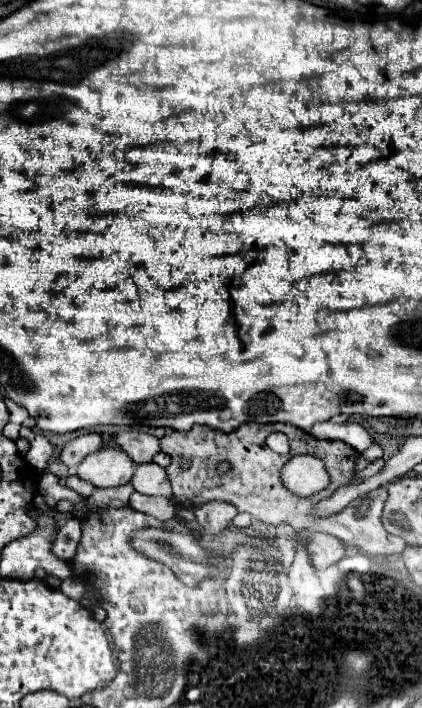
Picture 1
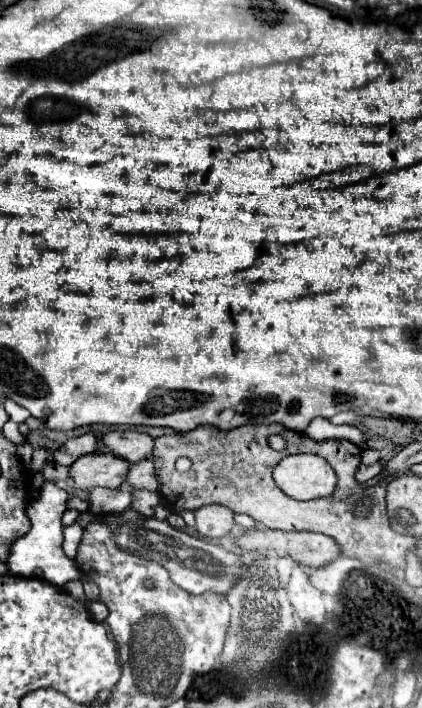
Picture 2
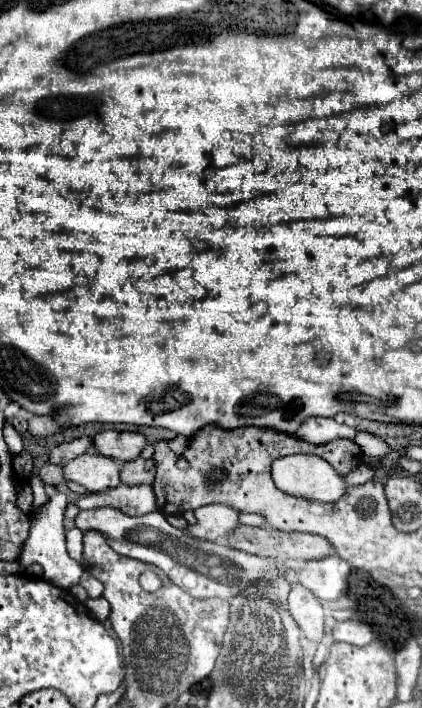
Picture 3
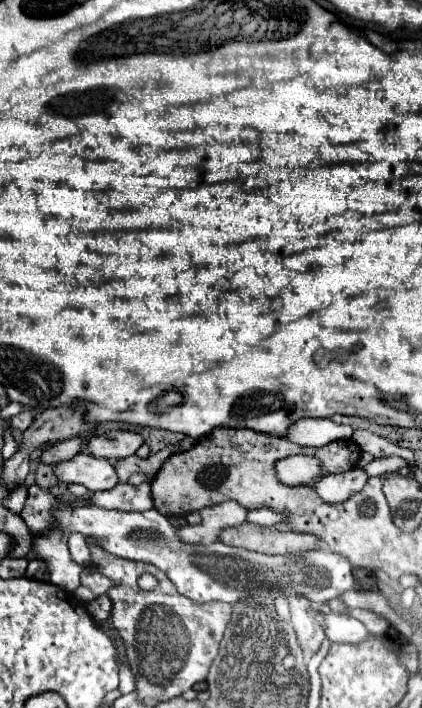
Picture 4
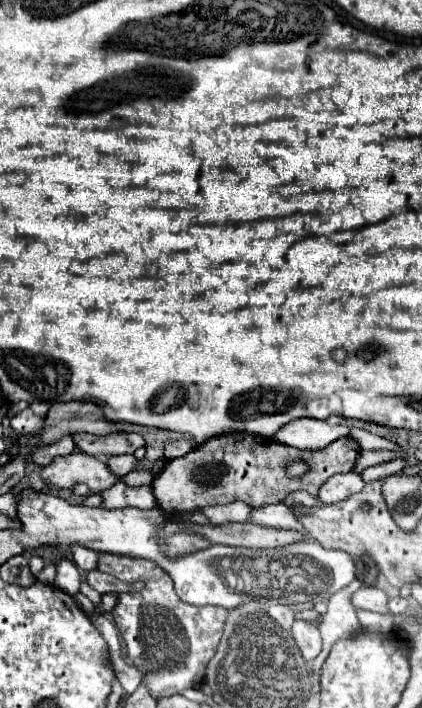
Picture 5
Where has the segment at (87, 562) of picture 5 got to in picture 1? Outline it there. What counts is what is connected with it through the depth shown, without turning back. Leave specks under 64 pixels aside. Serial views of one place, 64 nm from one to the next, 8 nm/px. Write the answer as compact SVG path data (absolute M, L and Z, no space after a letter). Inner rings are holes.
M70 518L64 526L58 528L52 544L52 554L62 560L72 560L78 548L78 540L80 540L80 522L76 518Z

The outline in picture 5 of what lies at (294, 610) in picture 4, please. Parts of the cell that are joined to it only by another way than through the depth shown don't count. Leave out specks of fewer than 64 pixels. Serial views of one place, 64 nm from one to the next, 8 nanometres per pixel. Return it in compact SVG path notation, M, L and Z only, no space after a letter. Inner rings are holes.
M296 618L294 626L292 626L292 636L294 636L296 646L300 648L304 660L312 660L320 654L322 640L320 640L320 632L318 632L316 624Z

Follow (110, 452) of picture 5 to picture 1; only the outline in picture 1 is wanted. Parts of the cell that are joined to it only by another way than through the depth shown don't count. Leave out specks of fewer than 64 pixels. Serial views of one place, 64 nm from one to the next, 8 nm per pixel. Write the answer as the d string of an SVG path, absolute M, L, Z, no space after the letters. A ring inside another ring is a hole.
M118 432L116 442L136 464L152 462L154 456L160 452L160 440L144 432Z

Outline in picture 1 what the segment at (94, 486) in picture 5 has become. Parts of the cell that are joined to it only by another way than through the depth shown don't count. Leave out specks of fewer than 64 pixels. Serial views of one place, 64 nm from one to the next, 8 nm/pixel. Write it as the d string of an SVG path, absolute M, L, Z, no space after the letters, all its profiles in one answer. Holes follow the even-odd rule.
M102 448L88 454L78 466L76 474L82 480L92 482L96 488L114 488L128 484L136 470L136 462L124 454L120 448Z

